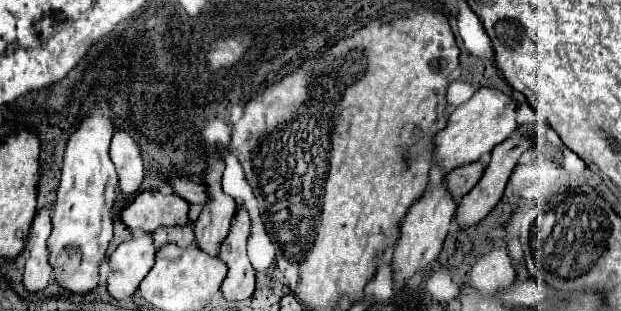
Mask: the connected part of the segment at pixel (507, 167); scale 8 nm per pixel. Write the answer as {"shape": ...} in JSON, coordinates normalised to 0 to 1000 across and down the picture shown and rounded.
{"shape":[[[824,434],[821,447],[808,453],[808,460],[792,486],[792,518],[789,518],[789,531],[783,537],[776,576],[767,588],[767,601],[763,601],[757,621],[747,627],[747,640],[744,640],[741,659],[738,659],[734,711],[738,711],[741,730],[763,723],[763,717],[770,717],[773,704],[779,704],[779,698],[792,678],[792,666],[805,646],[805,633],[808,633],[808,621],[812,621],[812,601],[815,601],[815,588],[818,588],[818,569],[821,569],[821,556],[828,550],[828,537],[831,537],[834,511],[837,511],[837,498],[841,498],[844,486],[857,479],[857,473],[860,473],[860,453],[857,453],[853,441]]]}

